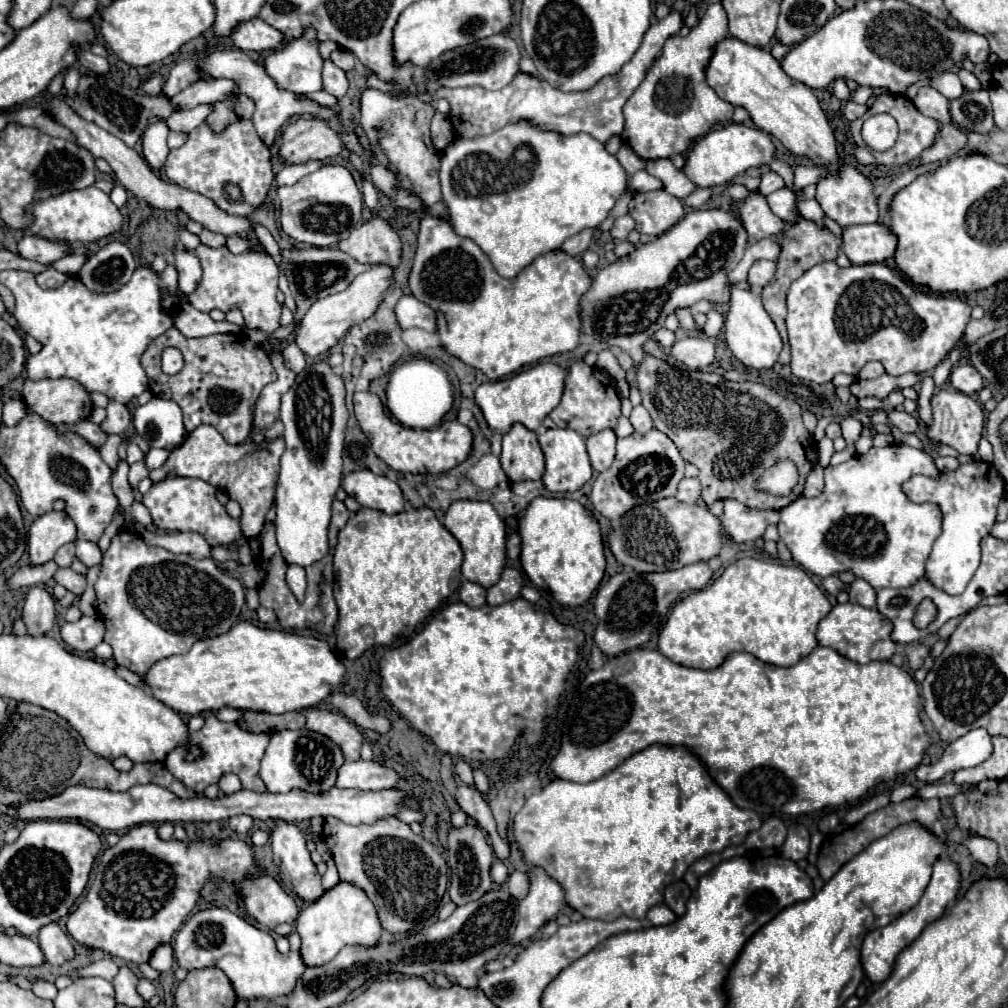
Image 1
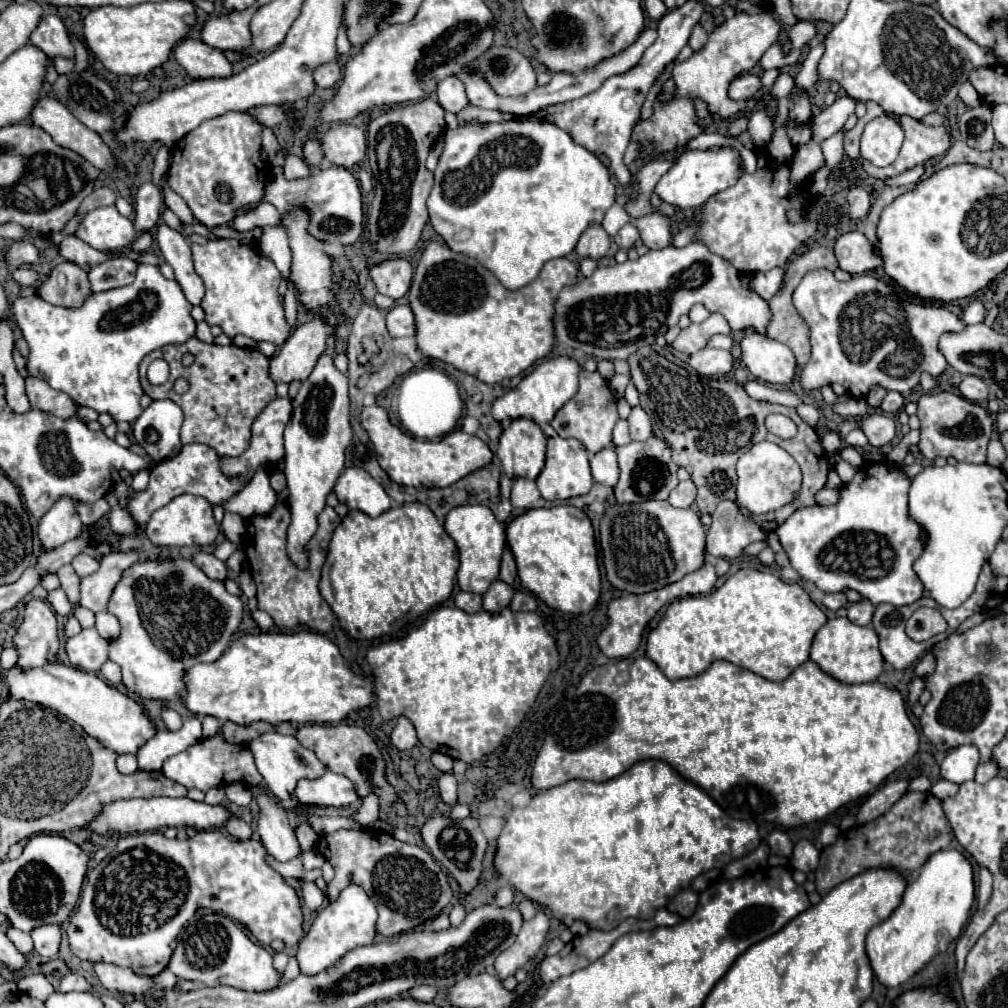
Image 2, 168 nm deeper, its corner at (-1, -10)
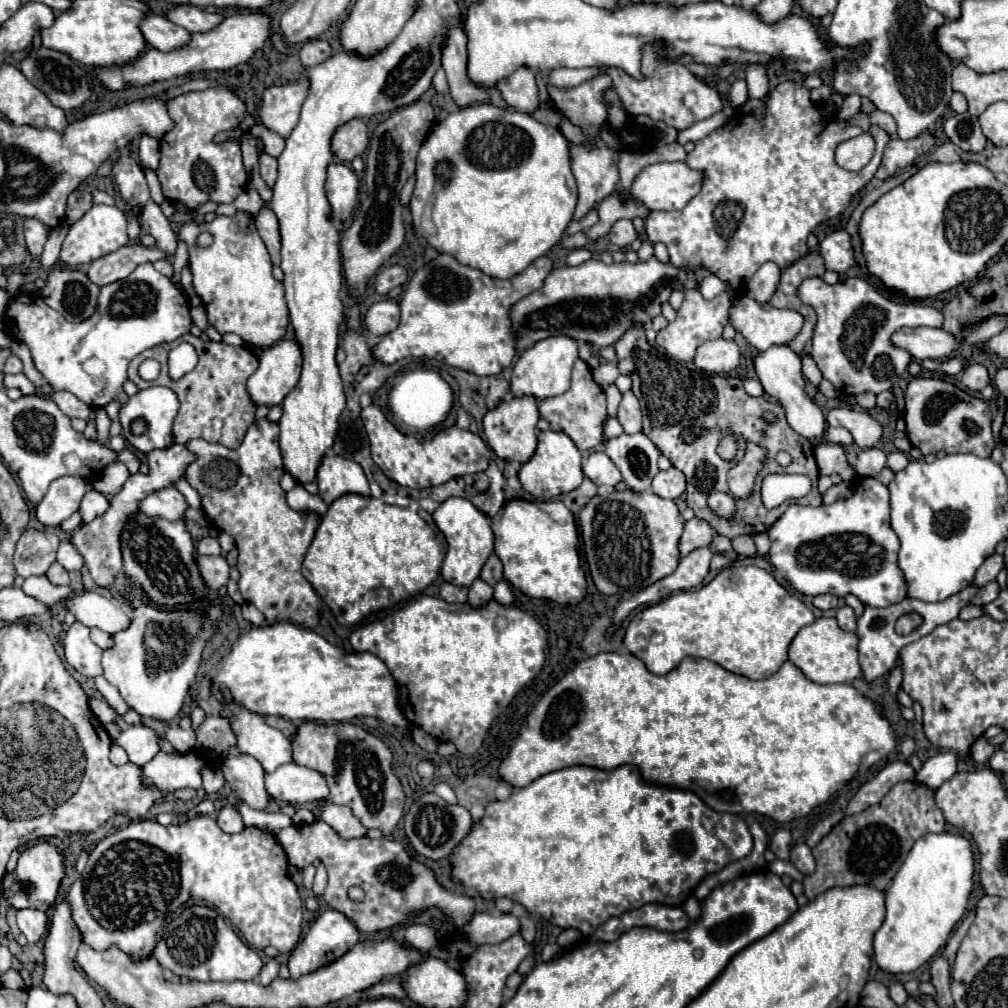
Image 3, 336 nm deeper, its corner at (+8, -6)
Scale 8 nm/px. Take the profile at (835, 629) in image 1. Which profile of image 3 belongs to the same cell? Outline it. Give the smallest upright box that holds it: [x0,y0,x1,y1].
[788,618,860,684]

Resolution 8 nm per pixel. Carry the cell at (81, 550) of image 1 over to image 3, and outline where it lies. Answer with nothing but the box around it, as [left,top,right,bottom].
[58,540,84,572]

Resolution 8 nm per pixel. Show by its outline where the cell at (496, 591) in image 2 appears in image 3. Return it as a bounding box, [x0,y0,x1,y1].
[468,578,492,606]

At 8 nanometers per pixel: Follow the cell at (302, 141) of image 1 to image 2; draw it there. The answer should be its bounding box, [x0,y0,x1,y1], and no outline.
[321,124,367,168]

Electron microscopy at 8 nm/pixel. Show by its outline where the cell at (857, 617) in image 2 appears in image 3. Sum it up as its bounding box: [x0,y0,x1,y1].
[836,606,856,632]

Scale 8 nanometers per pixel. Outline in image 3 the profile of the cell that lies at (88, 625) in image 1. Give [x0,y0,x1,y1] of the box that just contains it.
[64,622,102,678]

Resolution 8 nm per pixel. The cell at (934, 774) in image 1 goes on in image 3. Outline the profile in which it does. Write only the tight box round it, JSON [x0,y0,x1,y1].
[916,752,956,790]

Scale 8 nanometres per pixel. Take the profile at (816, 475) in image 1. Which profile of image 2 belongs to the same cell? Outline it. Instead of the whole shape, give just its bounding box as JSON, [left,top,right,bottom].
[815,488,837,504]

